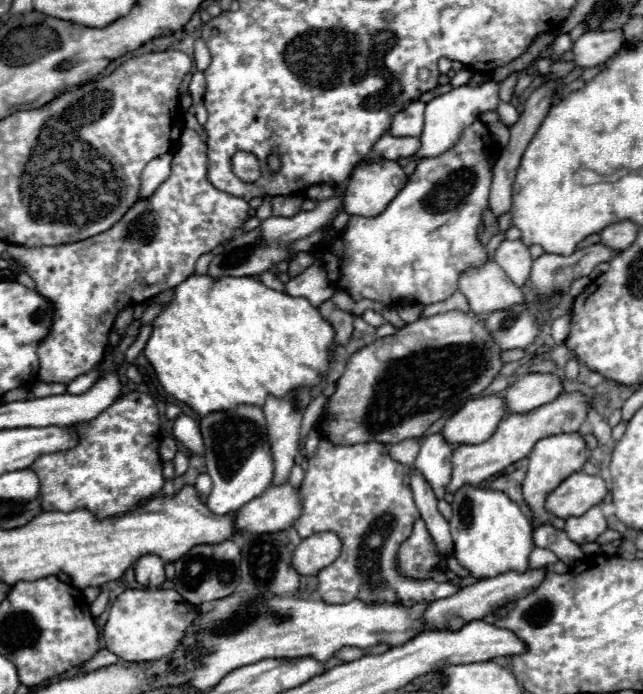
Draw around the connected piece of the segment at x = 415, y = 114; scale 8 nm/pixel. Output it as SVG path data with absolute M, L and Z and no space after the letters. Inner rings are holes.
M412 102L408 108L400 110L390 126L392 136L420 136L424 130L424 102Z

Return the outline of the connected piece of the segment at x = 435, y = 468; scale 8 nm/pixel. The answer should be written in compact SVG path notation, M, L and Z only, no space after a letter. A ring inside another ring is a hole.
M442 434L424 438L414 470L428 480L438 498L446 496L446 486L452 478L452 446L442 438Z

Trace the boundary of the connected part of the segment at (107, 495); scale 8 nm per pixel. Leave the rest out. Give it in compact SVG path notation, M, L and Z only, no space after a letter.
M128 392L118 398L108 410L104 410L96 420L88 424L72 426L78 434L78 444L70 450L60 450L52 454L42 454L30 466L32 472L40 478L40 500L42 510L90 510L98 520L110 516L122 516L130 512L134 506L144 502L146 498L158 494L164 486L162 476L162 460L158 454L160 446L160 420L154 400L142 392Z

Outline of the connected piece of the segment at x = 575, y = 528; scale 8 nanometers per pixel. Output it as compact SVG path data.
M594 506L586 514L582 514L580 518L568 518L564 532L576 544L586 544L586 542L596 542L596 538L606 528L608 528L606 518L604 518L600 506Z

